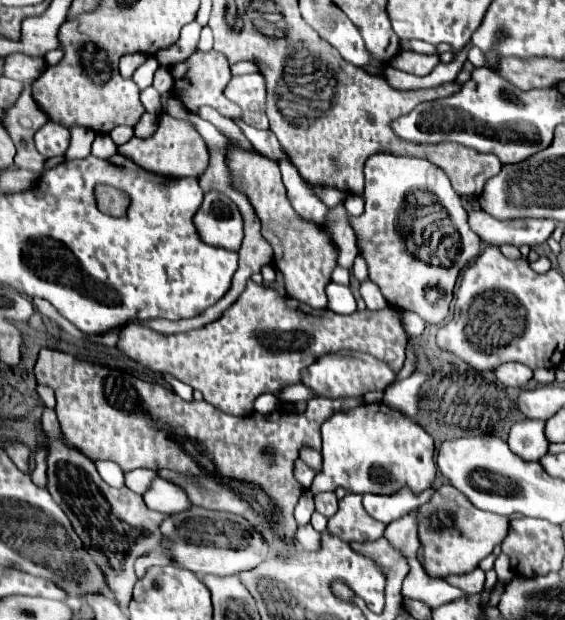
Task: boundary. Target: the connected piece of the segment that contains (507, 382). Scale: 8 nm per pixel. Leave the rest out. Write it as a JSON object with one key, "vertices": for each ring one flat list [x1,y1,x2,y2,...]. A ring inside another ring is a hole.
{"vertices":[[503,363,495,369,495,375,505,387,525,387,533,377,533,369,521,363]]}

